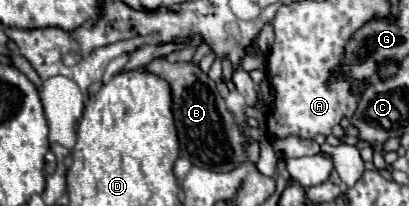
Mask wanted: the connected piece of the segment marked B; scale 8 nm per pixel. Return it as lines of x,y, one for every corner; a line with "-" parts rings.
158,58
146,64
144,70
148,70
150,74
156,74
158,78
170,84
172,114
174,114
174,124
178,130
182,158
190,160
194,166
214,170
214,172
230,172
240,162
248,162
248,160
258,162
260,146
256,142
244,146
246,138
240,134
216,84
198,66
184,64
184,62
170,64
164,58

